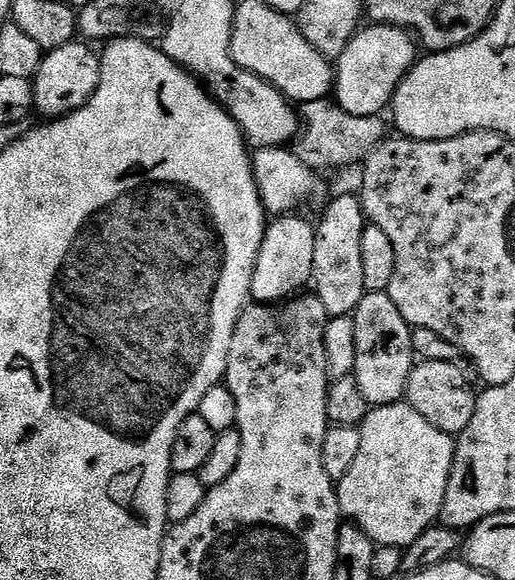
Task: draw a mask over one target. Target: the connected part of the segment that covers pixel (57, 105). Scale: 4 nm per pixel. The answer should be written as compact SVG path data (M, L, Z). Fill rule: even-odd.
M74 40L63 44L63 48L48 51L42 57L36 74L32 77L33 105L36 113L42 114L42 119L52 120L73 114L95 92L101 75L101 60L98 51L92 50L92 45L81 40ZM85 45L85 46L84 46Z

